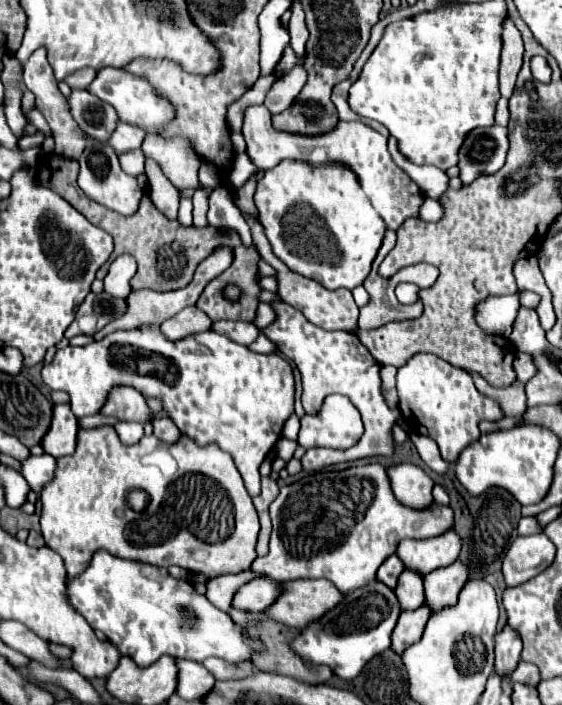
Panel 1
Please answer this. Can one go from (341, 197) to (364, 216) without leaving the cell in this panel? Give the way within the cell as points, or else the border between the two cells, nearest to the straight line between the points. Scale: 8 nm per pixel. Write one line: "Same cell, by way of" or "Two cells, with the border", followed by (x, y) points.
Same cell, by way of (353, 203)

